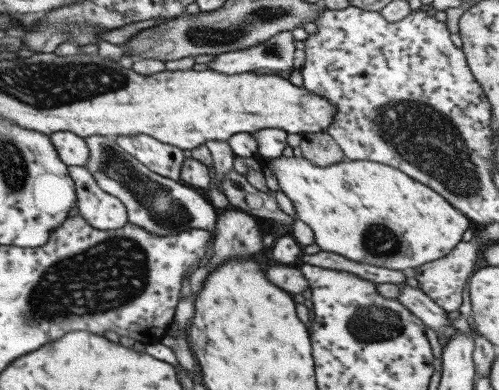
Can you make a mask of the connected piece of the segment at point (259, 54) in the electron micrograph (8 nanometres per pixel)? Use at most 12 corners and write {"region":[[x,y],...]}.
{"region":[[291,31],[216,55],[207,67],[233,75],[293,69]]}

